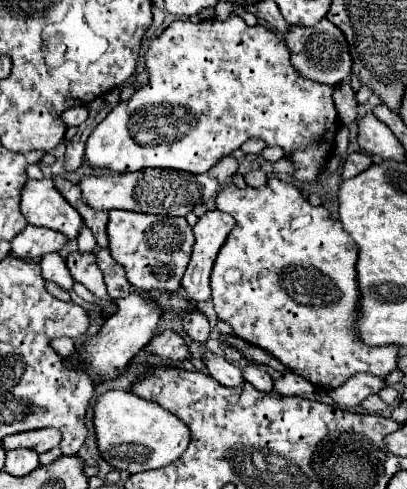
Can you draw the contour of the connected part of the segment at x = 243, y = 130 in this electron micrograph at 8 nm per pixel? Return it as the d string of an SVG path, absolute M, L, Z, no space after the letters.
M230 16L224 22L220 22L216 18L202 20L198 24L192 24L190 20L174 20L158 38L152 40L152 44L148 46L148 50L144 54L144 60L146 60L144 70L148 72L148 78L150 78L148 84L144 88L136 90L128 102L114 106L108 112L108 116L94 128L94 132L90 134L88 142L86 142L84 160L92 168L108 168L114 172L136 172L136 170L144 170L144 168L174 168L174 170L184 170L184 172L192 172L192 174L204 174L212 166L216 166L218 160L222 160L222 156L228 156L234 150L238 150L240 144L244 144L246 140L260 138L266 142L266 146L280 146L284 150L284 158L288 158L296 168L292 174L294 184L302 186L302 184L316 184L318 182L318 178L324 172L324 166L328 162L328 156L332 156L334 138L338 132L338 112L336 112L336 106L332 100L332 86L304 80L302 76L298 76L296 70L290 66L290 54L286 52L286 46L278 38L278 34L274 34L270 28L264 28L262 24L248 26L240 16Z

